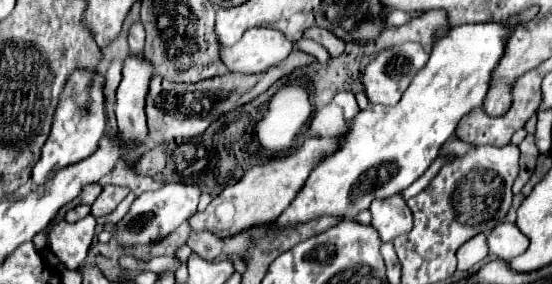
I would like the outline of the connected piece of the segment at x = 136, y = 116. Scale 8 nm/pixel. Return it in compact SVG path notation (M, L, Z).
M127 56L123 62L123 78L117 88L115 116L121 136L127 140L145 142L147 118L145 118L145 98L149 92L149 82L153 78L153 64L143 56Z

